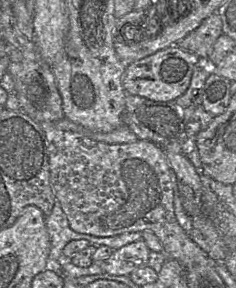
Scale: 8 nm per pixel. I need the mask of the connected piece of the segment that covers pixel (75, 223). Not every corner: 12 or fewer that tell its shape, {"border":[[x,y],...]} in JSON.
{"border":[[40,121],[73,231],[150,230],[185,269],[208,254],[175,216],[165,152]]}

